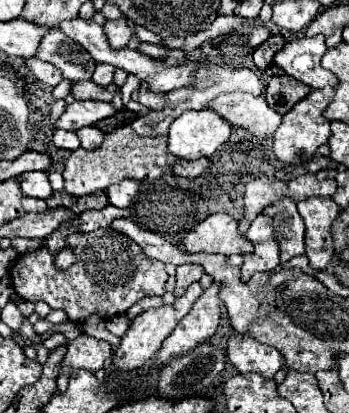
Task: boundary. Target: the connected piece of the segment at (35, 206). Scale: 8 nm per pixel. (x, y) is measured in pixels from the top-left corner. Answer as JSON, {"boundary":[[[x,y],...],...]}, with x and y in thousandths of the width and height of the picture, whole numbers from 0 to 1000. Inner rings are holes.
{"boundary":[[[60,479],[60,499],[72,513],[129,513],[135,508],[135,494],[129,484],[117,479]]]}

